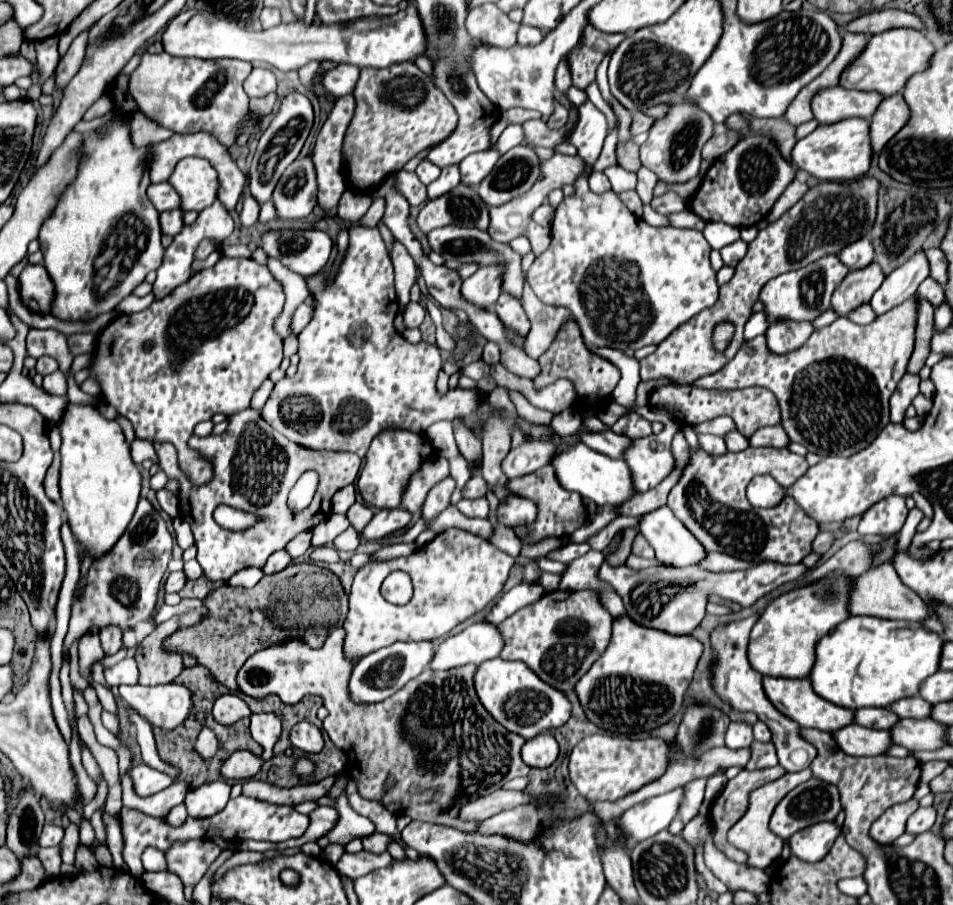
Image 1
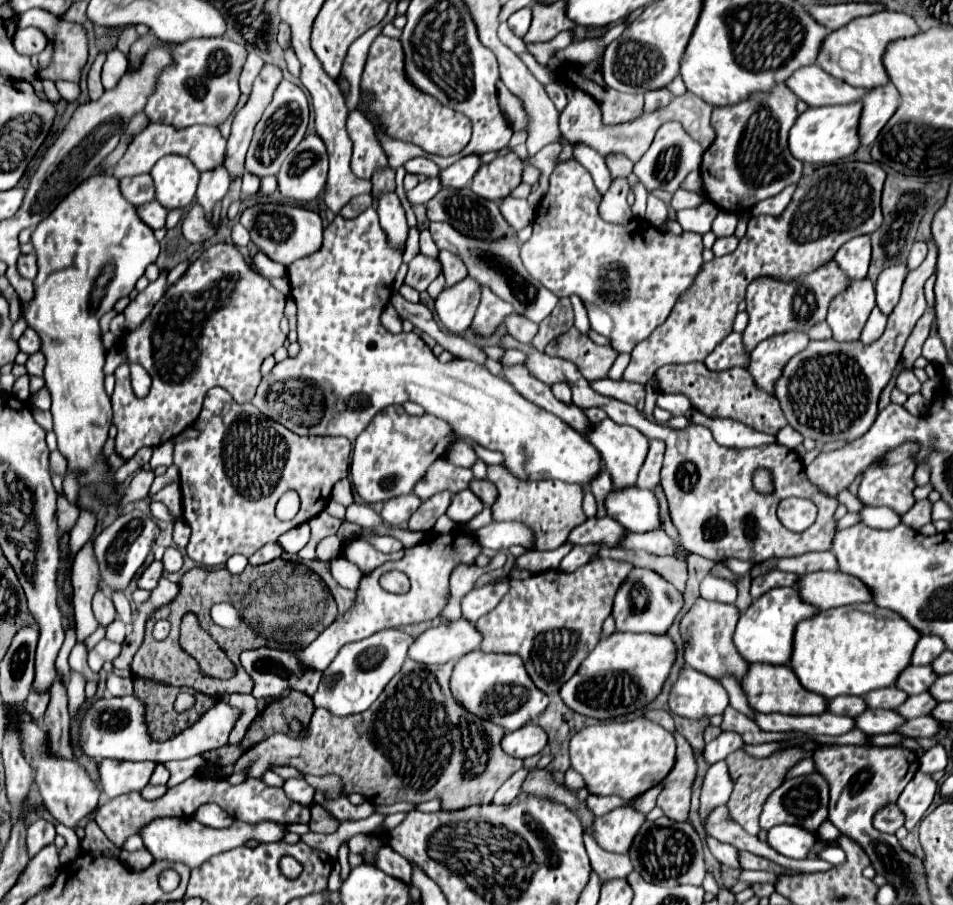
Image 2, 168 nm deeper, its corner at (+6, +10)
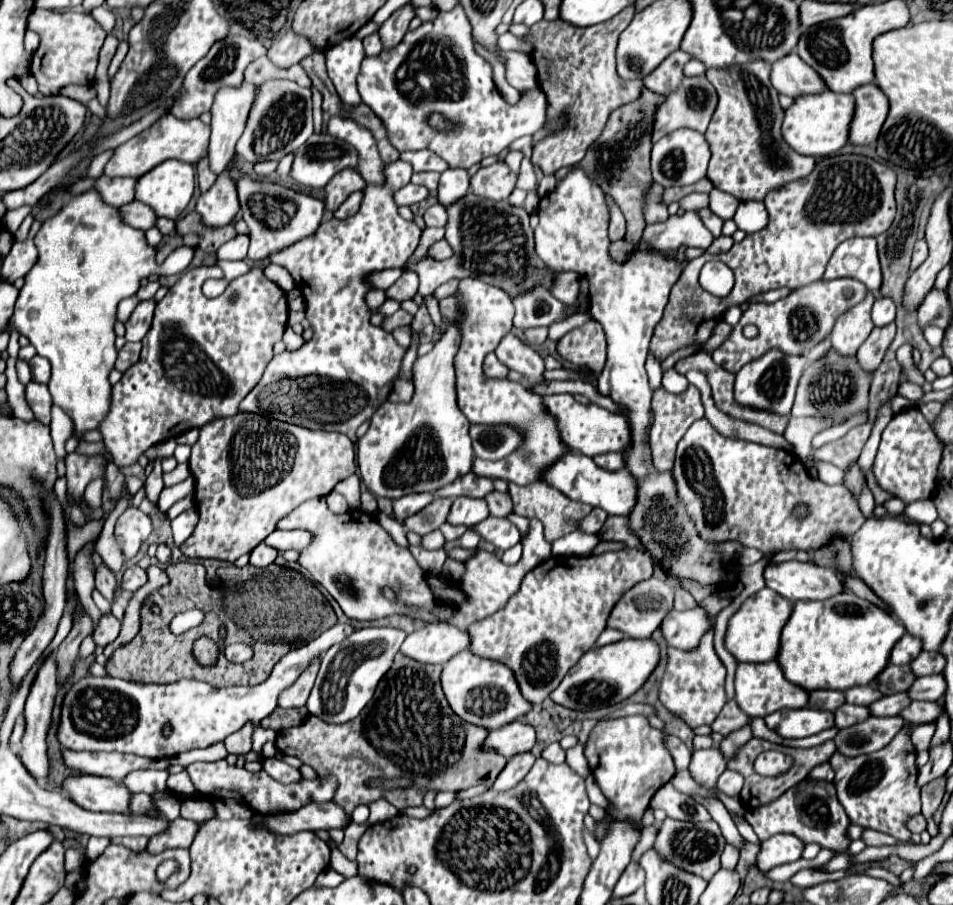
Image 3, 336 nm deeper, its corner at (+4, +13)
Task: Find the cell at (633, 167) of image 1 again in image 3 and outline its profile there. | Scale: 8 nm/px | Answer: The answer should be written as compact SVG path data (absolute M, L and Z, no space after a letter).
M626 7L626 11L620 11L614 19L608 19L606 23L598 23L594 27L574 27L568 25L562 19L556 21L540 21L530 27L530 37L526 39L532 45L532 61L538 67L538 83L548 99L548 119L554 119L562 111L568 113L568 127L560 133L548 135L544 141L540 141L532 151L532 163L542 169L542 173L556 173L560 167L572 167L578 165L580 159L586 155L588 147L598 139L602 133L602 127L606 127L606 119L610 117L610 111L616 111L618 107L632 103L632 99L638 99L642 93L642 81L626 81L620 79L616 73L616 59L614 49L618 35L628 27L628 23L634 17L634 7Z

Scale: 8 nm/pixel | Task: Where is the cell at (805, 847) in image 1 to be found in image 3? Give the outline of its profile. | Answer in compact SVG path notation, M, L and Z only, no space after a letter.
M772 835L760 845L758 853L758 869L768 871L782 863L792 863L802 857L804 843L796 835Z

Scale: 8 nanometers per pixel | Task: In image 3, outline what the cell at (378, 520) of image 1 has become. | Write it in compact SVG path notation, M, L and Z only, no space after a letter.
M414 493L414 495L404 495L402 499L394 499L392 507L394 507L394 517L398 521L404 521L406 517L418 513L420 509L426 507L426 503L432 501L430 493Z

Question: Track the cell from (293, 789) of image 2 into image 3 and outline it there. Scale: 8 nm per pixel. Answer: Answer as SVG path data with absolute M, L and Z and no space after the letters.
M266 759L264 761L264 769L266 769L266 773L270 775L270 777L274 777L276 781L280 781L280 783L298 783L298 781L302 781L304 777L302 777L302 773L300 773L300 769L294 769L294 767L290 767L288 763L284 763L284 761L280 761L280 759Z

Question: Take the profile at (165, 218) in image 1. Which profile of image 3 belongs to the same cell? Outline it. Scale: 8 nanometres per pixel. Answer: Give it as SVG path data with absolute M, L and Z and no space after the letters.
M132 201L128 205L122 205L120 211L124 217L124 223L128 223L136 229L142 229L142 231L154 227L158 221L158 215L154 215L154 211L150 211L150 207L146 207L146 203Z

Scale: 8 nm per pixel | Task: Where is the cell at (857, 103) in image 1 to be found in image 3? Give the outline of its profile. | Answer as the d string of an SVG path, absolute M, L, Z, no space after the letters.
M790 53L784 59L776 61L772 65L772 75L770 75L772 85L790 97L802 97L802 95L818 95L828 91L826 83L822 83L822 77L802 59L798 53Z

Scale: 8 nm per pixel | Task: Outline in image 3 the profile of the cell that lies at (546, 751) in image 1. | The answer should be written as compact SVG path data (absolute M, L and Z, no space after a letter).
M514 721L504 725L502 729L494 729L488 733L484 749L498 751L506 759L512 755L528 753L536 743L536 731L524 721Z

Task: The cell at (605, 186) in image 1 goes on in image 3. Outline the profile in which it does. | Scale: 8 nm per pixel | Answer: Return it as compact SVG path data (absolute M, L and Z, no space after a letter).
M604 195L604 199L606 199L608 211L610 211L610 239L612 239L612 241L622 239L624 233L626 233L626 221L624 221L624 215L622 215L620 207L610 199L610 195Z

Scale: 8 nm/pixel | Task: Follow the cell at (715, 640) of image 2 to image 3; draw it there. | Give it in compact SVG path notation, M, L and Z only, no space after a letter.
M696 605L690 611L670 611L662 621L662 631L670 647L678 647L680 651L694 651L698 647L702 635L714 627L710 615Z

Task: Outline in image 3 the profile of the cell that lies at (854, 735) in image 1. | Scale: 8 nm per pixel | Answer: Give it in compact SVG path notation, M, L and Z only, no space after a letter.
M780 709L764 717L766 725L782 737L808 737L834 727L834 715L820 709Z

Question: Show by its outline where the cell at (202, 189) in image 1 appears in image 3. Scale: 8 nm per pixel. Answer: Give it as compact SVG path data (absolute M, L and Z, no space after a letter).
M170 159L138 179L136 199L150 205L158 217L176 219L192 199L194 167Z

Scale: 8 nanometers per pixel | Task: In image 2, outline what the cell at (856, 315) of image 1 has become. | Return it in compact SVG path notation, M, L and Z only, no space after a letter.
M874 308L870 318L868 318L868 322L866 322L866 326L864 326L864 330L862 330L860 340L864 344L872 344L872 342L876 342L882 336L884 328L886 328L886 316L878 308Z

